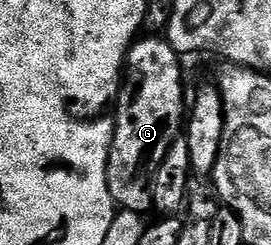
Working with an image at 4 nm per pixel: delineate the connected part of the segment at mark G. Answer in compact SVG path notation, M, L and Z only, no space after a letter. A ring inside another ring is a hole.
M165 37L138 38L129 48L127 62L123 68L127 78L123 83L123 90L115 100L117 115L113 124L113 144L107 161L107 185L118 208L127 211L145 213L153 207L153 193L151 184L153 174L159 169L163 157L171 149L176 139L182 138L183 128L187 123L187 99L185 103L185 83L181 80L182 60L177 50Z

